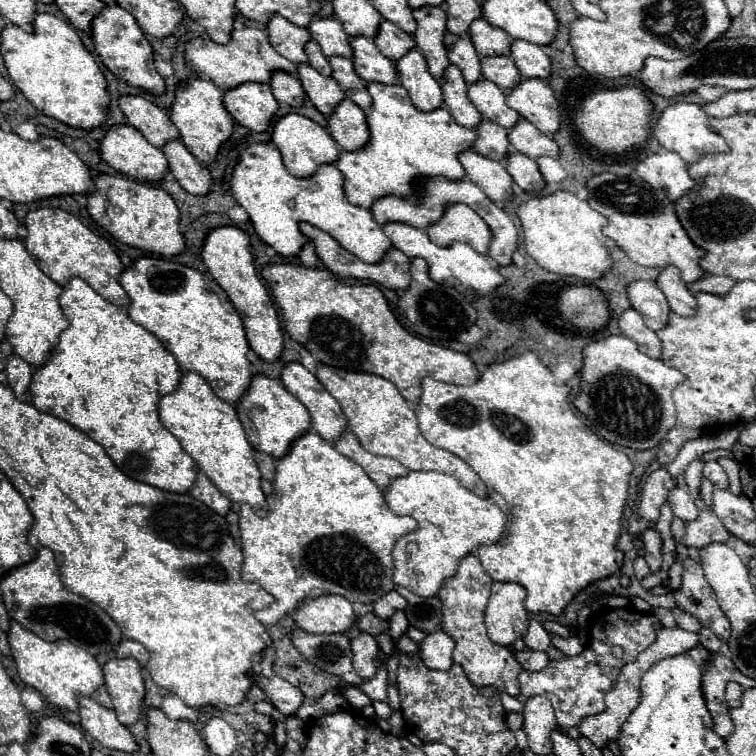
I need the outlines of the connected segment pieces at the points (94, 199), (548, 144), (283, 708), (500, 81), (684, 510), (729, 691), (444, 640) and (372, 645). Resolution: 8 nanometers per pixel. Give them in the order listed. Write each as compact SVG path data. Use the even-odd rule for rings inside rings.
M110 174L94 176L94 184L96 190L86 194L88 214L116 240L146 250L151 255L167 258L176 256L184 250L184 238L178 230L178 208L164 190L126 176Z
M520 118L514 128L510 128L508 140L510 146L516 148L516 152L522 152L534 160L540 156L552 156L552 158L558 156L556 142L550 136L542 134L534 124L530 124L524 118Z
M252 674L250 676L252 682L256 686L260 686L260 690L266 694L266 698L284 714L284 716L290 716L298 710L298 706L302 704L304 696L302 692L292 686L290 682L282 680L280 676L270 676L266 678L264 674Z
M506 54L484 56L480 58L480 64L482 64L482 76L486 80L492 80L500 88L514 88L522 78L512 58Z
M676 486L676 488L668 494L668 504L670 504L674 516L680 518L680 520L684 520L684 522L698 518L698 508L694 506L688 490L684 490L684 488L678 488L678 486Z
M728 682L726 686L726 700L730 704L730 708L738 708L742 702L742 686L736 682Z
M444 630L428 634L420 644L420 658L432 670L448 670L452 666L456 642Z
M360 632L356 638L352 638L352 654L352 666L356 674L364 680L374 678L378 670L378 644L374 636Z

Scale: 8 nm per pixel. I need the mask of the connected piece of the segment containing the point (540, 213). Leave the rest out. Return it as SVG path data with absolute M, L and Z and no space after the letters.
M558 190L544 198L530 198L528 202L520 204L516 214L522 224L526 252L544 270L592 282L600 278L606 268L610 268L610 256L606 252L608 238L602 234L608 220L572 192Z

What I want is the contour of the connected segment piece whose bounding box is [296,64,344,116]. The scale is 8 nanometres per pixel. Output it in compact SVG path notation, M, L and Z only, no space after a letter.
M298 64L296 70L298 70L298 78L300 78L310 102L324 116L330 116L334 112L334 108L340 104L340 100L344 98L344 92L336 84L336 80L330 76L322 76L310 64Z

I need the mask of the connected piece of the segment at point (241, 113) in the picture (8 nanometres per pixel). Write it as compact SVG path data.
M244 82L224 92L224 108L238 124L254 132L264 132L278 110L278 102L268 84Z

